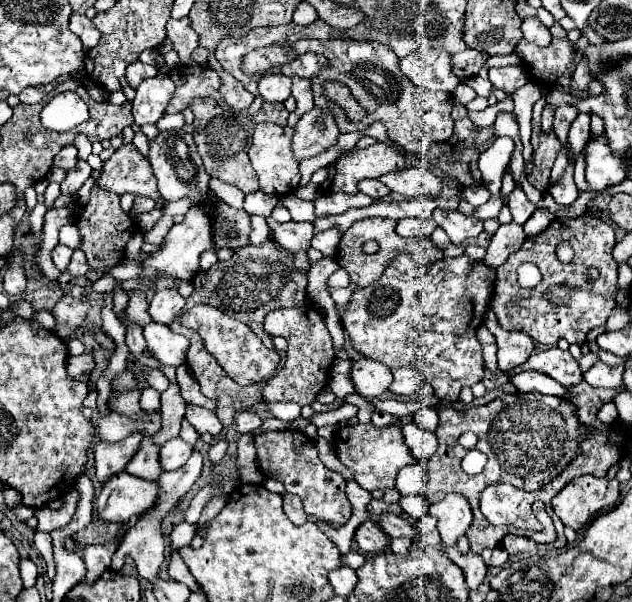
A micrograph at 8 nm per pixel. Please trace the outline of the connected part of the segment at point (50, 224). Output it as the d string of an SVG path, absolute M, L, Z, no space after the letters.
M55 207L47 209L45 223L43 223L43 243L41 243L41 249L37 251L37 259L49 281L57 281L61 275L61 271L51 261L51 251L59 243L59 239L57 239L59 229L67 223L73 223L71 209L67 209L67 207L65 209L55 209Z

